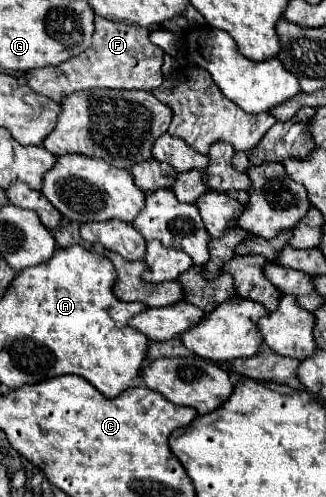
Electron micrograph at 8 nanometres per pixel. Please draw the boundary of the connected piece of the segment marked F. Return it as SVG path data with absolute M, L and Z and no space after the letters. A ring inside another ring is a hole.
M95 16L95 32L93 32L93 44L81 52L79 56L69 58L65 64L59 66L47 66L47 68L35 68L29 70L25 74L27 86L33 92L39 92L43 96L49 96L55 102L61 102L61 96L69 94L69 92L77 92L77 90L85 90L85 88L125 88L125 90L153 90L157 88L157 84L161 84L163 80L163 56L165 52L155 46L149 40L149 30L139 26L139 24L121 24L121 22L113 22L113 20L105 20L101 16Z

